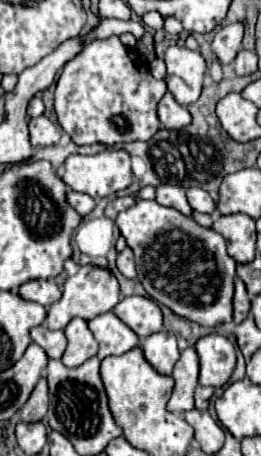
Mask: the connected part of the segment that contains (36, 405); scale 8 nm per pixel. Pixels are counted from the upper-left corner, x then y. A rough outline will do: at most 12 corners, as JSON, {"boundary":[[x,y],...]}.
{"boundary":[[45,376],[19,410],[23,422],[45,418],[49,407]]}

